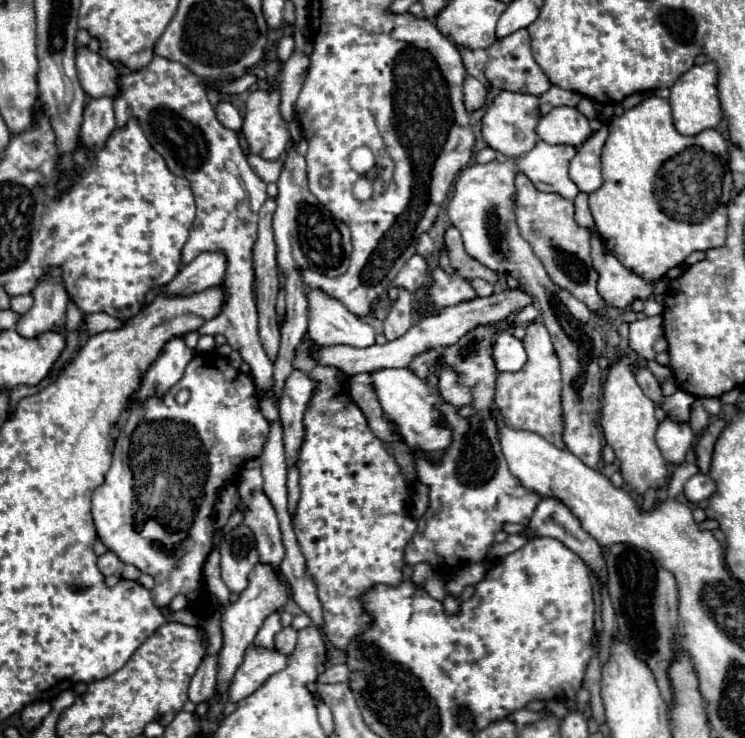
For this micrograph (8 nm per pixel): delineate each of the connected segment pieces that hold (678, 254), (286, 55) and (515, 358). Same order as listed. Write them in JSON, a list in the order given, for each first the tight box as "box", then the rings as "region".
[{"box":[589,96,729,284],"region":[[[651,96],[609,120],[609,138],[601,152],[603,186],[589,194],[589,208],[607,248],[625,268],[655,284],[669,268],[683,264],[691,252],[723,246],[727,226],[723,178],[725,172],[729,174],[725,148],[727,142],[717,130],[681,136],[673,126],[669,102],[659,96]]]},{"box":[277,36,295,62],"region":[[[283,36],[283,38],[279,40],[279,44],[277,44],[277,58],[279,58],[281,62],[287,62],[287,60],[291,58],[291,54],[293,54],[293,48],[295,48],[293,38],[291,38],[291,36]]]},{"box":[493,332,527,372],"region":[[[501,332],[493,344],[493,358],[499,372],[517,372],[527,362],[523,342],[509,332]]]}]

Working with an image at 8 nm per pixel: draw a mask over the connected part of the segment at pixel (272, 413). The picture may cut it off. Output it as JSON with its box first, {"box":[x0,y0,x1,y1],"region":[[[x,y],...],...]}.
{"box":[261,398,279,422],"region":[[[269,398],[261,402],[261,412],[263,412],[263,416],[265,416],[269,422],[279,418],[279,408],[277,408],[277,404],[275,404],[273,400],[269,400]]]}

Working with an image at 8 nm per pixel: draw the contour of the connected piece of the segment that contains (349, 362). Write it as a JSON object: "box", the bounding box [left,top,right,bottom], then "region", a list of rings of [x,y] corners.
{"box":[311,290,531,376],"region":[[[505,290],[487,298],[475,298],[471,302],[463,302],[457,306],[449,306],[443,308],[441,312],[429,316],[429,318],[421,318],[415,326],[411,326],[407,330],[405,336],[385,342],[383,346],[373,344],[371,348],[351,348],[351,346],[343,346],[343,344],[335,344],[335,346],[319,346],[311,352],[311,358],[317,364],[327,364],[331,368],[339,368],[343,374],[347,376],[355,376],[361,372],[369,372],[375,368],[407,368],[409,362],[423,350],[427,348],[441,348],[441,346],[449,346],[455,344],[463,334],[467,334],[471,328],[479,326],[479,324],[495,324],[505,320],[509,314],[513,312],[521,312],[525,306],[531,304],[531,296],[527,296],[527,292],[519,292],[519,290]]]}

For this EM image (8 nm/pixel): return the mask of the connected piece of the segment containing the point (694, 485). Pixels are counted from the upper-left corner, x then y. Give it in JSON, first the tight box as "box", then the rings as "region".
{"box":[685,472,715,502],"region":[[[697,472],[695,476],[691,476],[687,482],[685,482],[685,496],[691,500],[691,502],[701,502],[701,500],[707,500],[713,492],[715,492],[715,480],[709,476],[709,474],[701,474]]]}

